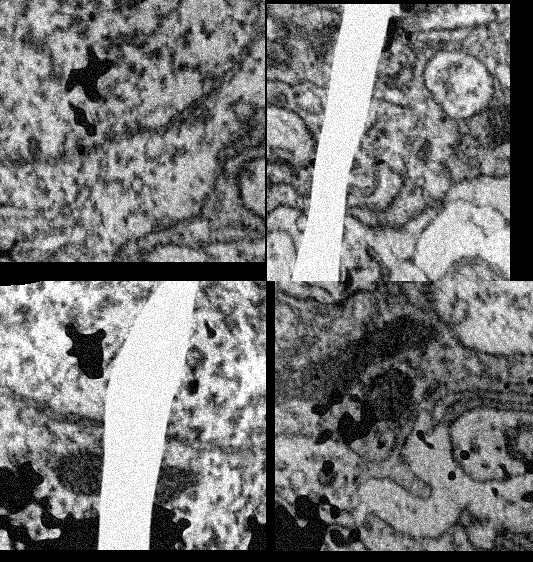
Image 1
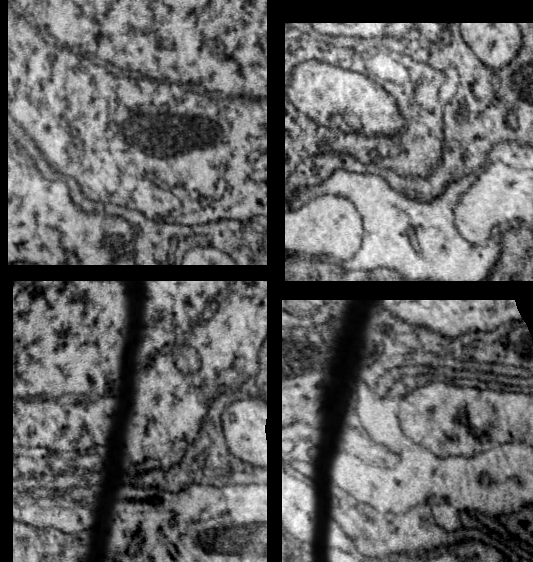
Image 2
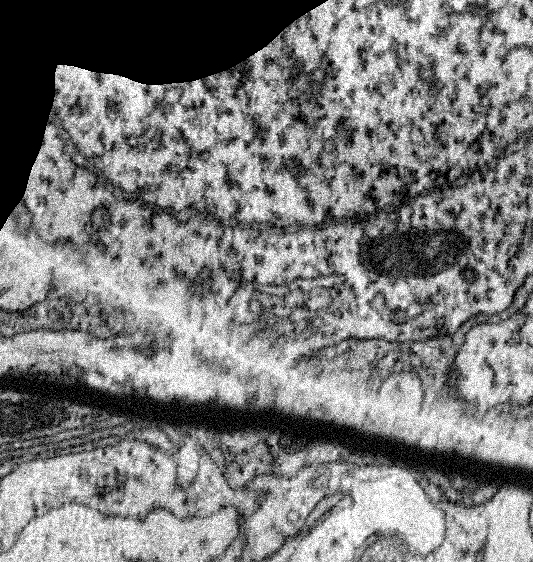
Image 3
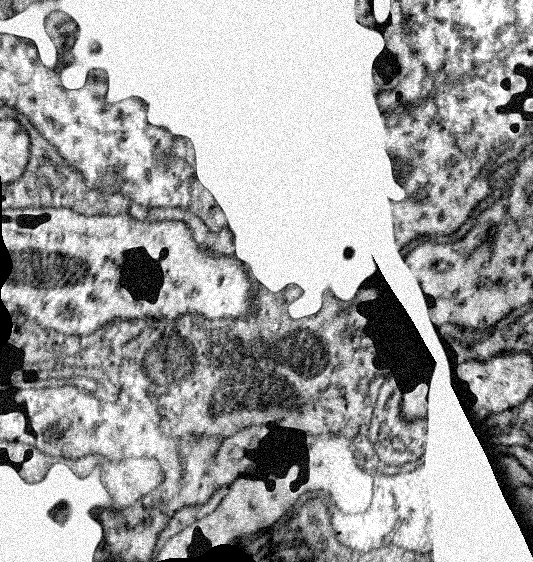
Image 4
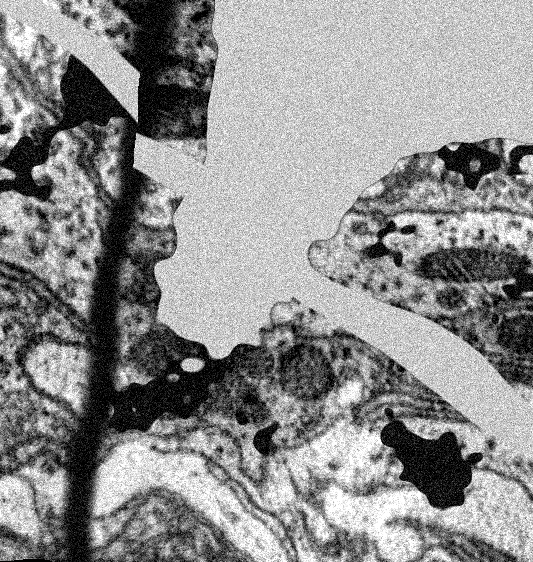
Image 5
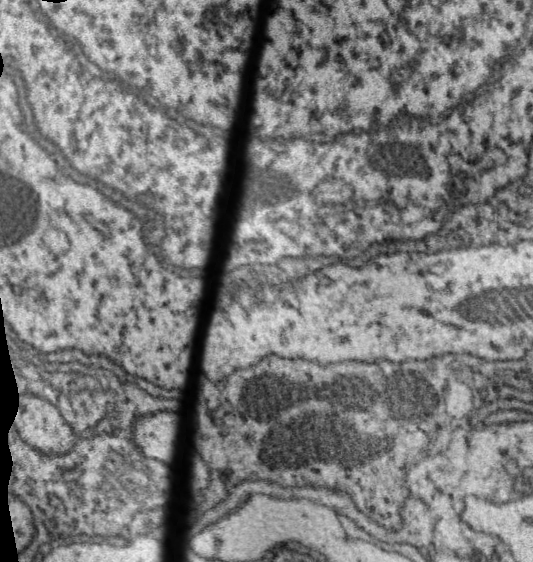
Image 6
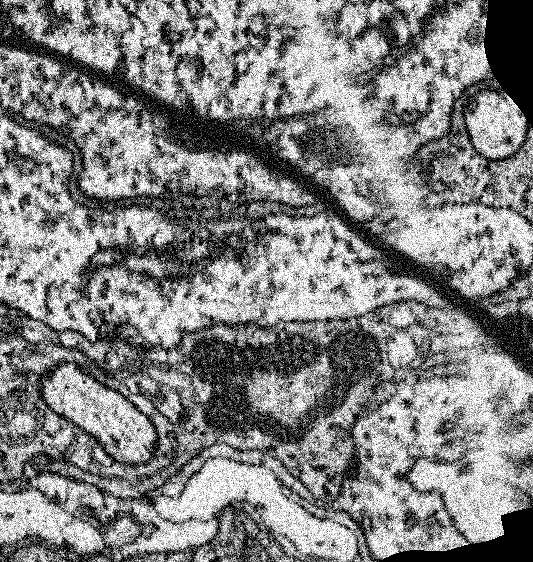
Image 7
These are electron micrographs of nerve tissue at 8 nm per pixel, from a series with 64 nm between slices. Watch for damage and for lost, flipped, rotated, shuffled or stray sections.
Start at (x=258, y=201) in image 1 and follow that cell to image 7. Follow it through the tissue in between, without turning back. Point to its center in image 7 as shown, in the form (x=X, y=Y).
(x=499, y=128)

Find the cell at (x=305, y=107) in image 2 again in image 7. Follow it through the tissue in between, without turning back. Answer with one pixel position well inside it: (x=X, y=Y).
(x=127, y=433)

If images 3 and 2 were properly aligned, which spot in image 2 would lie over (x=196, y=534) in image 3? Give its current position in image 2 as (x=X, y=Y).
(x=383, y=481)

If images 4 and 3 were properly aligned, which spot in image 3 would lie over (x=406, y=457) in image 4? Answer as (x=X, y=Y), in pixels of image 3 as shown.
(x=481, y=492)

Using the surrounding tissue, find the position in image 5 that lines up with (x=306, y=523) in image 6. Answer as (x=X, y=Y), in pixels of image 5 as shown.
(x=184, y=476)

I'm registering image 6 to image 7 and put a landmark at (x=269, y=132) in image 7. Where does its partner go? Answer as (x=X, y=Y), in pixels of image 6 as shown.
(x=329, y=142)

